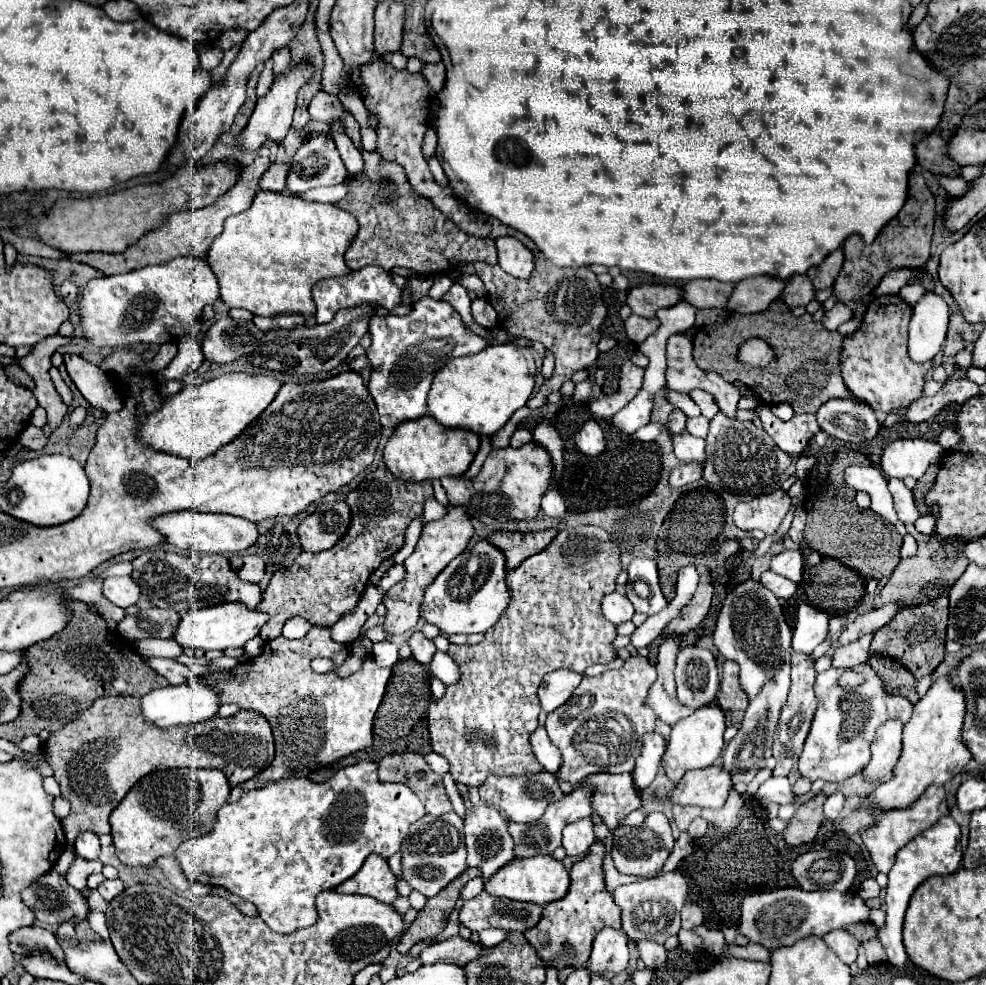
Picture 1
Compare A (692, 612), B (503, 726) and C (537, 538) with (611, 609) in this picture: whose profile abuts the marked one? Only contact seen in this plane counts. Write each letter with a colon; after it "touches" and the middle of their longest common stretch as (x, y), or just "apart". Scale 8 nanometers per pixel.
A: apart
B: touches (602, 610)
C: apart

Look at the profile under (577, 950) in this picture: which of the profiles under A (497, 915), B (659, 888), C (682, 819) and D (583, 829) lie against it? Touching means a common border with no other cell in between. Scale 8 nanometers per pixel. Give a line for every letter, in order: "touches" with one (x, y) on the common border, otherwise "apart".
A: touches (538, 921)
B: touches (619, 908)
C: apart
D: touches (588, 849)

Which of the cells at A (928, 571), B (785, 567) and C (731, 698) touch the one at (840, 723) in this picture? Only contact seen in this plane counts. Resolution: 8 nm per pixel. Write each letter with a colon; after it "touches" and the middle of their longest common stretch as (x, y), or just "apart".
A: apart
B: apart
C: apart

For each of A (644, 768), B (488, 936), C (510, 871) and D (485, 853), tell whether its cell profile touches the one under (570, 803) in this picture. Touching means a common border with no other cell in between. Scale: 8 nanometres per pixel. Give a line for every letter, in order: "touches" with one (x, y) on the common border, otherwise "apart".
A: apart
B: apart
C: touches (531, 856)
D: touches (511, 838)

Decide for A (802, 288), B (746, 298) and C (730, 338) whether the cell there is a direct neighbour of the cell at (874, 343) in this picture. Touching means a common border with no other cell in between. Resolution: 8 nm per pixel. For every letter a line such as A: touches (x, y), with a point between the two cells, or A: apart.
A: apart
B: apart
C: touches (840, 370)

